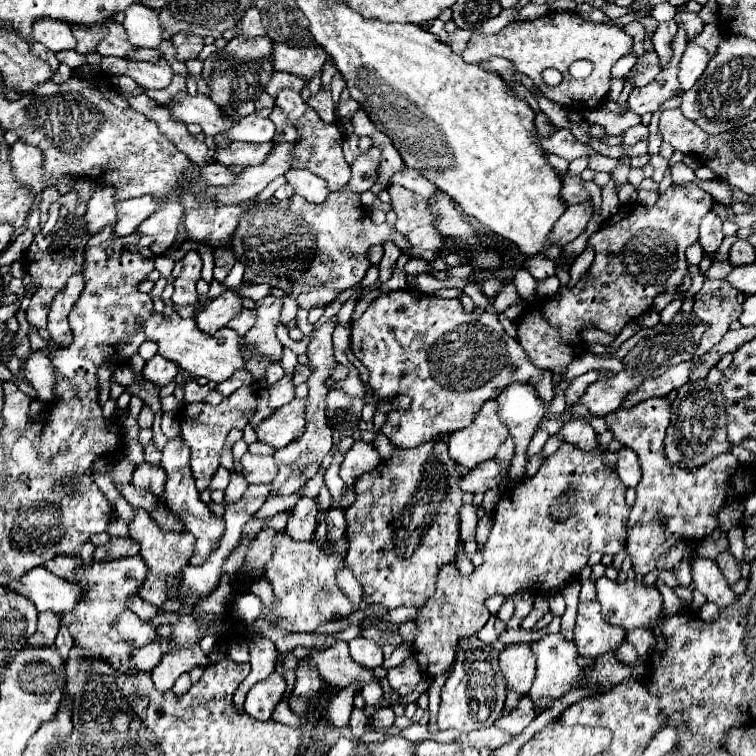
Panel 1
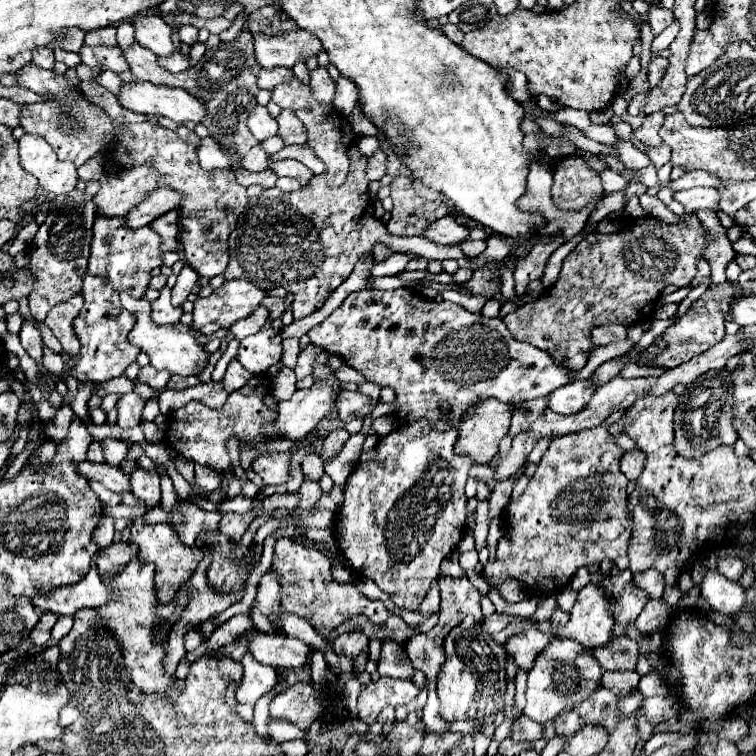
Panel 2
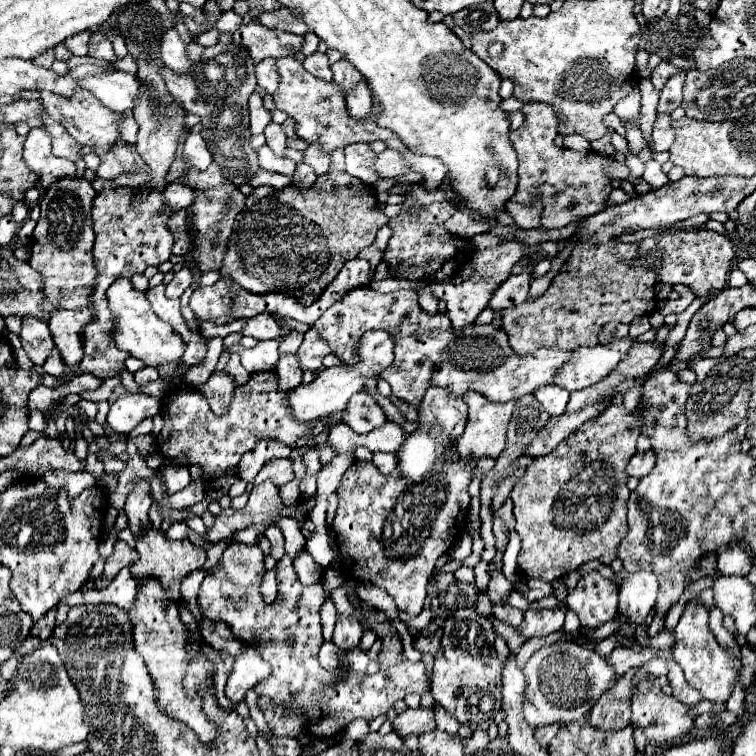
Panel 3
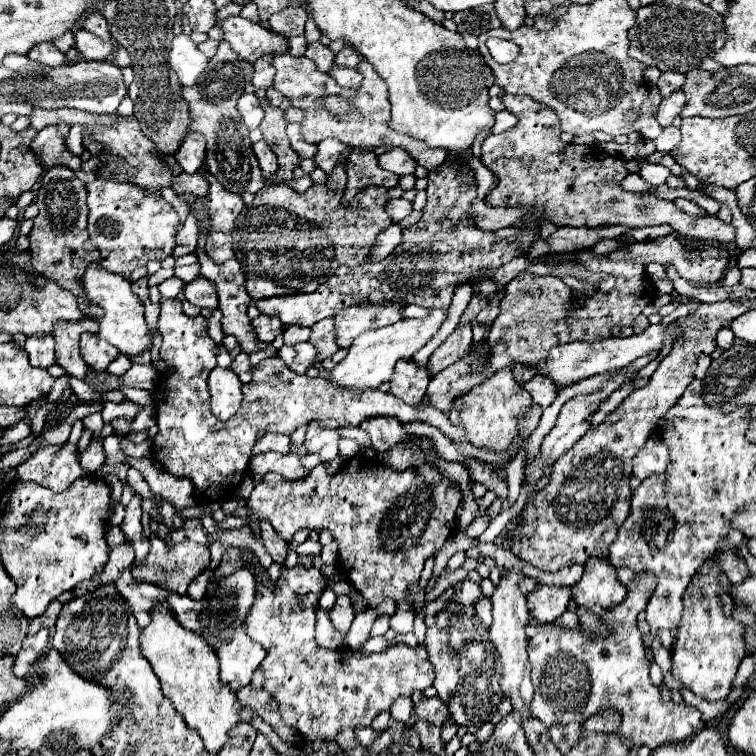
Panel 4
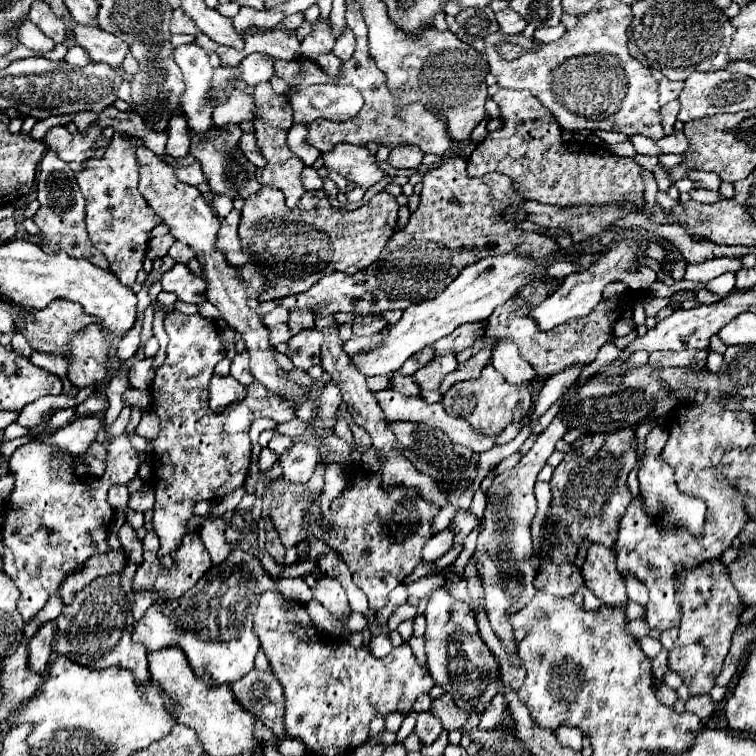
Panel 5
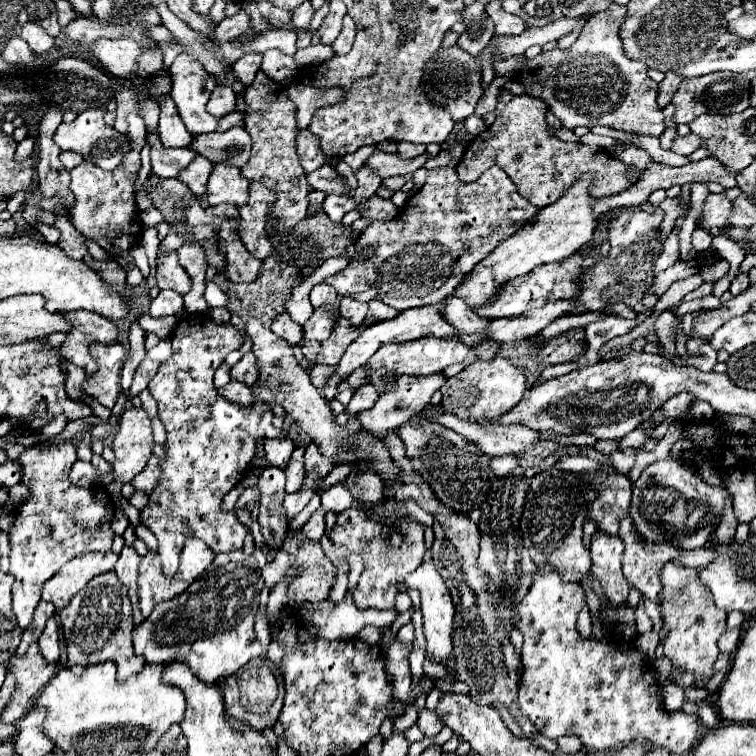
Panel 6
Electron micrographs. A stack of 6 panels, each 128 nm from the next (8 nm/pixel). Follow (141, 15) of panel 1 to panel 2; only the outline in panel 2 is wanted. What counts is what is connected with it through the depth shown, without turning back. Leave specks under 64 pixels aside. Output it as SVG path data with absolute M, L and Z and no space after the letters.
M158 14L136 16L132 20L132 26L134 26L134 38L140 46L150 48L158 56L170 56L176 52L176 46L170 38L172 28Z

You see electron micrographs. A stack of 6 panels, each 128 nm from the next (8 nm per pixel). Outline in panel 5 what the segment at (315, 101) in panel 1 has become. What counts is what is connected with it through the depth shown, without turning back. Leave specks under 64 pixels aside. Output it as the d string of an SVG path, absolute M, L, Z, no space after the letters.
M318 18L312 26L312 32L302 40L300 52L304 58L312 58L312 56L318 56L318 52L330 52L334 42L336 42L336 36L330 20Z

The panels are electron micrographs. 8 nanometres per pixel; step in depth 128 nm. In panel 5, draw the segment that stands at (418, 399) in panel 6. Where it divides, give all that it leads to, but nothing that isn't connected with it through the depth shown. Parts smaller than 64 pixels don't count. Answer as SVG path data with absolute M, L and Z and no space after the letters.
M440 356L440 360L432 360L430 364L426 364L424 368L416 370L412 376L416 378L416 384L420 384L420 392L426 390L438 390L444 376L448 376L450 372L454 372L458 366L456 356Z

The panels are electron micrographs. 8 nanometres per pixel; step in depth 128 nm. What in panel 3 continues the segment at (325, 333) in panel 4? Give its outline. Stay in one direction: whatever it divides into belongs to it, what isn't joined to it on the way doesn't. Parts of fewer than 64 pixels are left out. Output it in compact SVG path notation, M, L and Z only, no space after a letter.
M310 328L304 336L300 350L298 350L300 366L304 370L320 370L324 356L328 356L330 352L332 352L332 348L328 348L328 344L320 336L320 332L316 328Z

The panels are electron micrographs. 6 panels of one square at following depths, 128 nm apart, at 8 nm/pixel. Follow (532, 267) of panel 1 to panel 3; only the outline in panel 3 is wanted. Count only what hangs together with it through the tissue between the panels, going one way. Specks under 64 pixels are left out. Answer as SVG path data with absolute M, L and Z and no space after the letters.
M524 268L522 274L510 276L506 282L502 282L494 290L494 294L488 302L488 308L498 312L498 310L504 310L504 308L522 304L528 298L528 290L530 290L530 268Z

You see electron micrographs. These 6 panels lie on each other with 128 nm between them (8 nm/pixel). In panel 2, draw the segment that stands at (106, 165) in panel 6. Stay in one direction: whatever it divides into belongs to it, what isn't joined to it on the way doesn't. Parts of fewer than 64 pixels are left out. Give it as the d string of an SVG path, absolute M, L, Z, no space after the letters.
M24 134L20 140L20 164L26 172L34 174L40 186L52 194L66 194L76 188L78 174L72 162L62 162L44 138Z

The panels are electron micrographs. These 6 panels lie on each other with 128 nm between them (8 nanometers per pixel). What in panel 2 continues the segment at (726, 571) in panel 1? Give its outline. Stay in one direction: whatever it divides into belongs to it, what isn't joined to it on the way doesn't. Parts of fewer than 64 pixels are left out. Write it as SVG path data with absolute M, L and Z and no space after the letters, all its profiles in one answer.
M730 556L718 558L718 572L724 574L728 580L738 582L740 576L744 574L744 570L746 570L746 564L742 560L738 560L738 558L730 558Z

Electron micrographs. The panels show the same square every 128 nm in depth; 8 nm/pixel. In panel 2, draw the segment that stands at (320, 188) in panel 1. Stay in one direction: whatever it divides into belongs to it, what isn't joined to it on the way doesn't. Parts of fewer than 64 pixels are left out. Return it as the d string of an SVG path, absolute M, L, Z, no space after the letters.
M268 160L270 168L278 174L278 176L292 176L298 178L302 182L302 186L308 184L308 180L314 176L308 168L304 168L304 164L296 162L296 160Z

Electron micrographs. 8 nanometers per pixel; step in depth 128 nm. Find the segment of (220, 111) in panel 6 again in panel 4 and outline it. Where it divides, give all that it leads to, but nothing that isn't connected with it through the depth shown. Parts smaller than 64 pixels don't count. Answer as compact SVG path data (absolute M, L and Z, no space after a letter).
M242 94L240 100L238 100L238 114L240 114L240 120L246 124L246 128L258 128L260 122L262 122L262 116L264 116L264 110L260 106L260 100L256 94Z

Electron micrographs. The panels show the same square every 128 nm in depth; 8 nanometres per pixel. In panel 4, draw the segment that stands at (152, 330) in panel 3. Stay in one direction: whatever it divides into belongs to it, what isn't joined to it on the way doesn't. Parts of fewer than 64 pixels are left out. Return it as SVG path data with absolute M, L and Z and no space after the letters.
M92 262L92 264L86 266L80 284L82 284L82 298L90 306L100 306L104 310L102 316L88 316L90 320L98 322L98 326L100 326L98 336L102 340L106 340L108 344L116 346L120 352L130 354L130 356L138 356L146 348L152 346L150 328L144 320L144 306L140 304L138 296L130 290L128 280L124 280L122 276L116 276L116 274L100 268L96 262Z

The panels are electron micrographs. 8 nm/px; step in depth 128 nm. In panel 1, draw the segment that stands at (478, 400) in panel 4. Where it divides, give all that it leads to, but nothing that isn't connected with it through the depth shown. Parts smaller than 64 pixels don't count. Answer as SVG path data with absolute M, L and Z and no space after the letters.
M488 400L468 428L450 436L448 448L452 460L470 470L496 456L500 442L508 436L508 428L498 420L496 412L498 402Z

